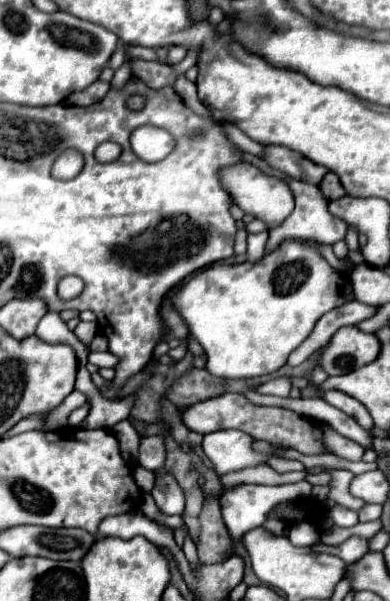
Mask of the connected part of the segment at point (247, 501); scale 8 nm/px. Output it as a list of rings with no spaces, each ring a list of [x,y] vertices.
[[[307,480],[295,482],[295,484],[281,484],[281,486],[261,486],[261,484],[237,484],[237,486],[223,486],[223,494],[219,496],[219,504],[221,504],[221,516],[225,526],[229,528],[231,536],[235,540],[239,540],[247,530],[259,528],[273,506],[277,506],[279,502],[301,502],[307,500],[311,496],[311,484]]]

